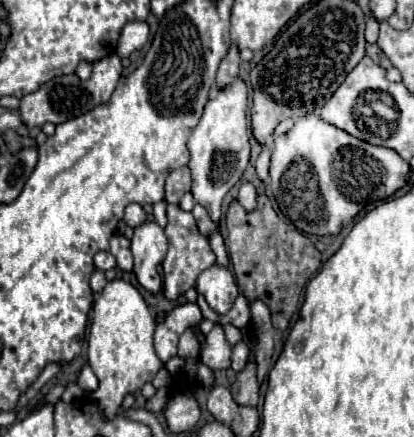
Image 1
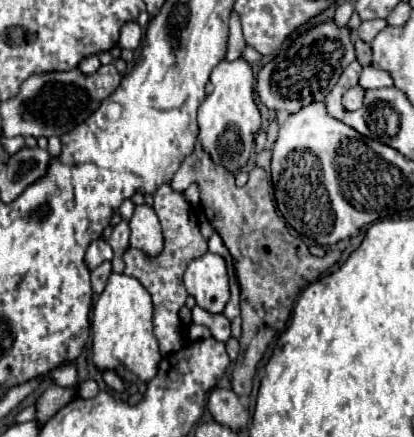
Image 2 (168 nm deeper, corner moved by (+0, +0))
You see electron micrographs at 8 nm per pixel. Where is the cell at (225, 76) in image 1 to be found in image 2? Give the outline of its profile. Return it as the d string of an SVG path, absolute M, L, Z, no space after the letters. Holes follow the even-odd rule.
M233 12L231 20L229 20L229 50L227 50L227 60L239 60L243 48L247 46L243 40L243 32L241 32L241 24L239 24L239 16Z

